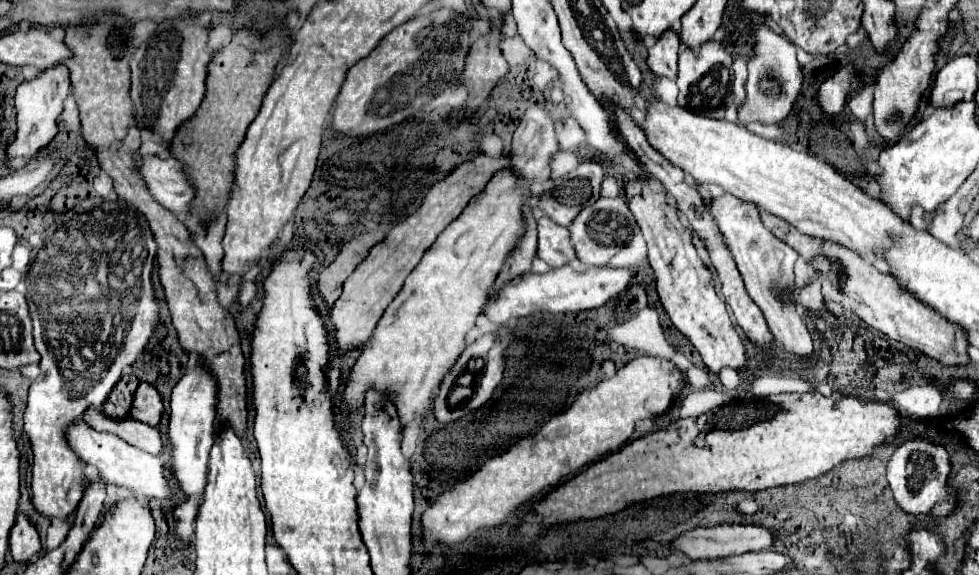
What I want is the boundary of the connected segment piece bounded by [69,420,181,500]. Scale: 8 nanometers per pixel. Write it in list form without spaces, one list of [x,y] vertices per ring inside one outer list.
[[[79,420],[77,424],[73,424],[69,428],[69,444],[81,456],[81,460],[95,466],[109,482],[125,486],[133,494],[141,494],[147,498],[159,498],[159,500],[171,500],[171,498],[181,496],[181,490],[177,488],[175,480],[171,476],[167,478],[167,474],[165,474],[167,468],[161,458],[149,456],[147,452],[133,448],[131,444],[127,444],[125,440],[121,440],[115,434],[97,432]]]

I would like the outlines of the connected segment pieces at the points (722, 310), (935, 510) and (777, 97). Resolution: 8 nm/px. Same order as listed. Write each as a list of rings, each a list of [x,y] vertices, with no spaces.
[[[649,180],[627,182],[627,202],[629,208],[641,228],[641,234],[647,242],[649,262],[657,278],[657,292],[665,312],[669,314],[671,322],[677,330],[689,338],[695,350],[701,354],[705,366],[711,372],[719,372],[721,368],[729,366],[735,370],[743,370],[745,366],[745,346],[725,302],[715,292],[715,282],[709,268],[697,254],[693,246],[691,230],[681,224],[677,216],[677,208],[673,208],[665,194],[657,194],[649,188]]]
[[[909,440],[901,444],[891,456],[887,466],[887,480],[891,484],[897,504],[905,512],[909,514],[929,512],[935,516],[947,516],[949,512],[955,510],[953,506],[957,502],[953,490],[947,486],[949,472],[951,472],[951,464],[943,446],[935,446],[923,440]]]
[[[767,24],[759,26],[755,32],[757,44],[753,48],[753,58],[749,60],[749,78],[747,78],[747,96],[739,108],[741,122],[763,122],[763,124],[779,124],[789,112],[799,96],[803,74],[795,58],[795,46],[783,36],[775,34]]]

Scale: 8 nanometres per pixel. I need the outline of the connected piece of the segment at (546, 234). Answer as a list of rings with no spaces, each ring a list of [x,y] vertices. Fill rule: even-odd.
[[[547,216],[537,220],[539,224],[539,246],[537,256],[545,260],[551,268],[561,268],[567,262],[575,260],[575,250],[569,240],[569,230],[555,224]]]

